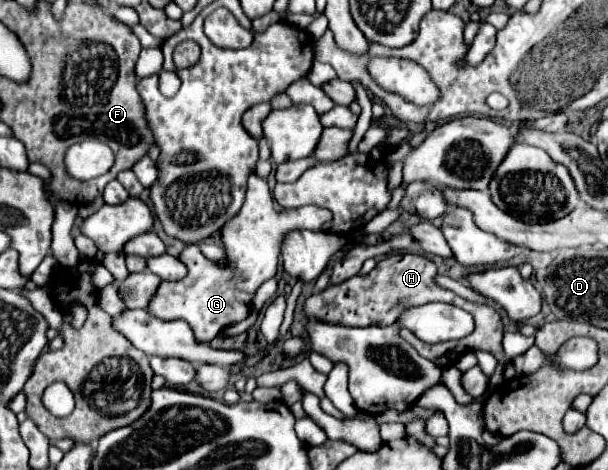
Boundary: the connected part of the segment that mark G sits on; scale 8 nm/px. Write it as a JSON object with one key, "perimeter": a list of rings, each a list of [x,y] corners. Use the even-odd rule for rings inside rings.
{"perimeter":[[[255,171],[249,175],[249,187],[243,209],[221,229],[221,239],[229,255],[229,263],[219,267],[199,253],[197,245],[187,245],[179,259],[187,267],[187,275],[181,281],[161,281],[151,297],[147,311],[161,321],[183,319],[191,325],[195,339],[201,343],[217,337],[227,325],[247,317],[251,299],[261,283],[271,279],[277,271],[277,259],[283,239],[295,229],[307,229],[313,233],[323,231],[323,223],[331,219],[331,211],[323,207],[297,207],[289,211],[275,211],[273,199],[267,187],[267,179]]]}

